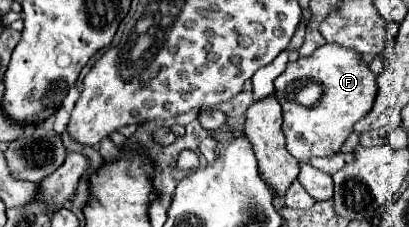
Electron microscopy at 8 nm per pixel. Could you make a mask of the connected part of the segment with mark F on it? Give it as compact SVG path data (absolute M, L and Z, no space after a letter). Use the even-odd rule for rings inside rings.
M325 43L309 57L299 57L297 61L287 63L287 69L275 79L275 99L283 107L283 133L287 137L289 153L301 163L311 157L335 155L351 135L353 125L371 111L375 91L377 77L369 67L361 65L355 49ZM309 83L317 83L323 89L313 107L305 107L295 101L295 95Z

